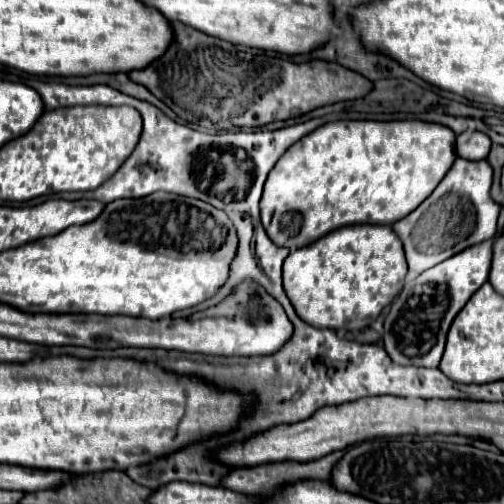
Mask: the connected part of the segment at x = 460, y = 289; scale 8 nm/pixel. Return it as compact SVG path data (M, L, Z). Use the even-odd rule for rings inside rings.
M493 240L479 242L479 246L469 246L467 250L451 256L443 264L429 268L419 274L415 282L407 282L401 294L393 300L389 314L385 316L383 346L395 364L411 366L439 366L445 348L447 330L457 316L457 312L467 304L467 300L485 284L491 268L491 246Z

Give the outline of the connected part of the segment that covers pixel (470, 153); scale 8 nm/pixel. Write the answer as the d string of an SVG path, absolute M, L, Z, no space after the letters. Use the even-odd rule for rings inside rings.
M463 132L457 136L455 150L465 160L483 160L491 150L491 140L483 132Z

